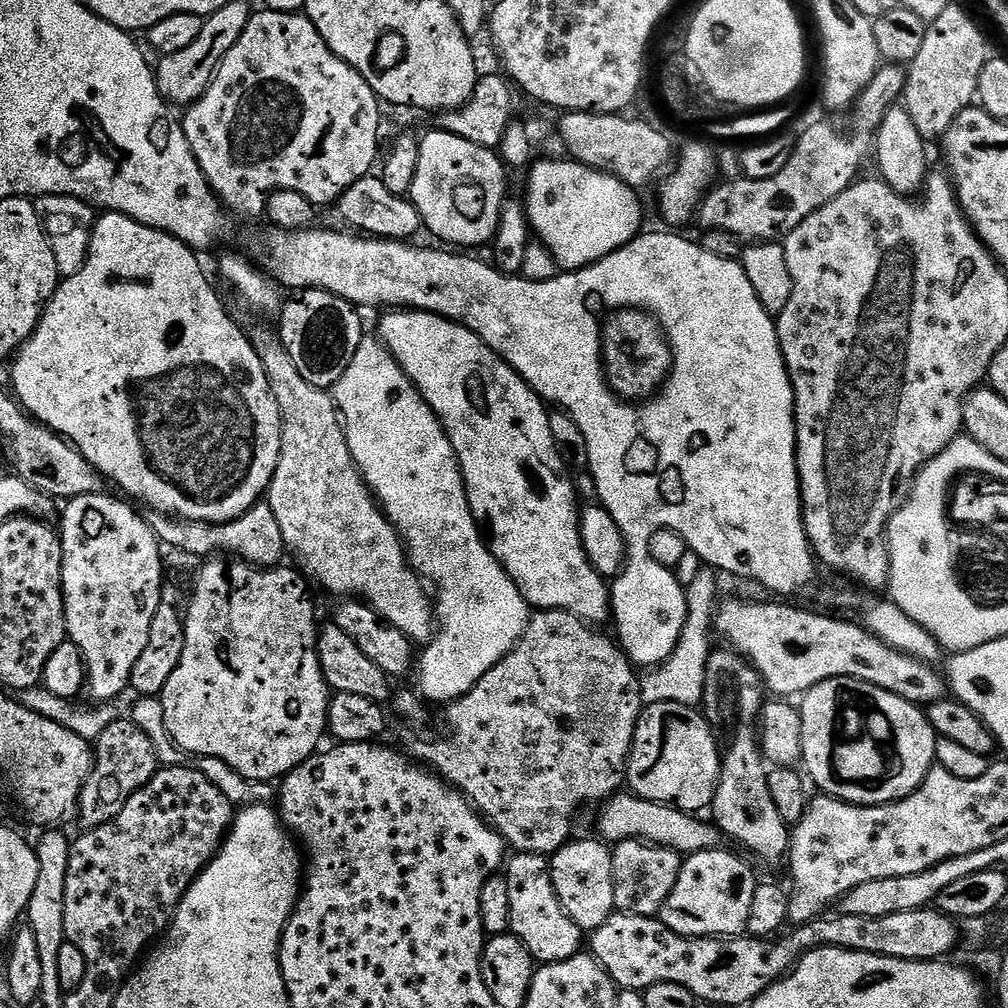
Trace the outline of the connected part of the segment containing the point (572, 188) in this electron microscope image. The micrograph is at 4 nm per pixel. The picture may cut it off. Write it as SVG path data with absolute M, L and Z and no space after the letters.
M563 158L564 160L540 160L537 159L535 163L527 169L528 175L528 204L526 200L526 215L531 231L538 235L539 243L543 244L549 252L552 253L552 261L557 266L557 269L564 272L576 272L580 268L587 268L589 264L598 262L602 258L606 258L610 254L614 254L622 246L626 246L631 240L635 240L637 236L641 235L642 227L640 223L644 220L644 212L640 209L640 200L637 189L631 188L626 182L622 182L618 178L614 178L609 172L599 172L596 168L588 168L584 164L577 164L571 158Z

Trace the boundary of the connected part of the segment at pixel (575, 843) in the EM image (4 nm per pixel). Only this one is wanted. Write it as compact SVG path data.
M573 838L550 857L558 902L562 902L562 910L566 910L566 914L584 934L595 932L598 926L602 926L602 922L606 922L616 912L612 848L603 839L595 839Z

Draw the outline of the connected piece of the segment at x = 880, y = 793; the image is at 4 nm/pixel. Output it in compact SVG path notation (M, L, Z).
M839 676L838 678L830 678L826 682L814 686L810 691L803 693L803 700L804 704L799 705L800 717L802 718L802 754L804 755L802 768L807 779L813 785L816 783L820 787L817 789L825 796L833 796L835 800L844 800L848 804L865 804L866 806L893 804L895 800L901 800L910 793L917 792L922 786L928 771L936 764L936 742L938 737L936 731L930 726L925 709L919 704L911 704L906 698L898 698L898 694L890 694L890 690L882 690L870 682L862 682L849 676Z

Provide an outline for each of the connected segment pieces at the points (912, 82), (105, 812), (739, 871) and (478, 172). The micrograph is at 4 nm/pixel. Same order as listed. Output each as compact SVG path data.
M956 2L949 3L948 8L942 10L942 14L938 14L938 18L928 24L926 42L922 42L918 58L907 65L908 77L902 97L903 108L910 114L914 126L918 126L918 134L922 134L925 141L939 141L954 122L954 118L958 118L962 110L973 107L977 99L978 74L982 74L982 66L986 66L989 58L988 40L984 37L983 30L972 21L971 14L966 9L959 8Z
M131 718L115 720L94 742L94 763L86 786L80 791L78 820L84 823L85 829L97 828L110 822L126 806L126 802L158 770L154 744L135 725Z
M719 847L711 848L708 852L694 852L681 863L678 882L674 882L674 890L670 898L666 898L658 917L665 926L678 935L697 938L736 938L747 929L750 902L754 898L758 877L752 873L751 866L742 857L724 851L723 847Z
M435 131L420 140L418 170L412 183L411 202L419 211L421 223L435 239L444 240L450 243L447 245L458 248L487 245L496 235L501 206L506 199L504 191L508 188L508 180L504 177L506 175L504 161L493 149L478 146L453 132Z

